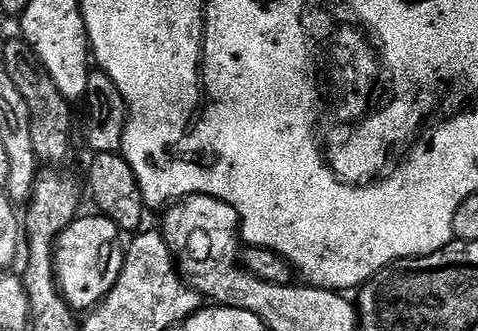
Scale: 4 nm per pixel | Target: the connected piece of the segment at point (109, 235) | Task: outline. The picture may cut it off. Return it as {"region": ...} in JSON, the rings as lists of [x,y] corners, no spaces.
{"region":[[[101,213],[93,214],[83,214],[81,217],[73,219],[59,233],[58,241],[54,244],[54,278],[58,280],[58,290],[62,292],[66,304],[78,313],[89,312],[110,292],[112,285],[116,285],[126,256],[123,232],[119,231],[118,226],[107,219],[105,215]]]}

